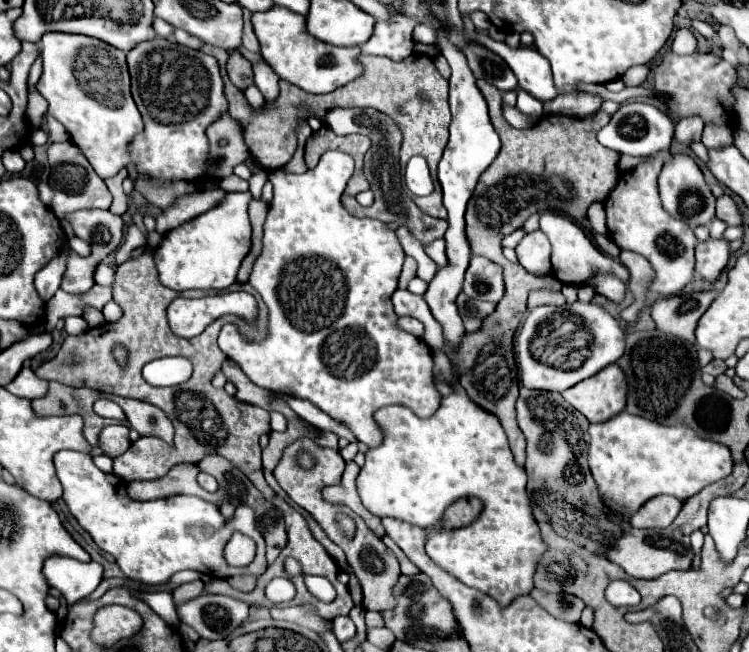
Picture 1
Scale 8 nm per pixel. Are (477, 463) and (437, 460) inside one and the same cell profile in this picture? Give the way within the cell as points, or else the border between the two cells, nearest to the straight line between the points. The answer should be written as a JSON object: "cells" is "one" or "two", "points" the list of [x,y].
{"cells":"one","points":[[465,457]]}

